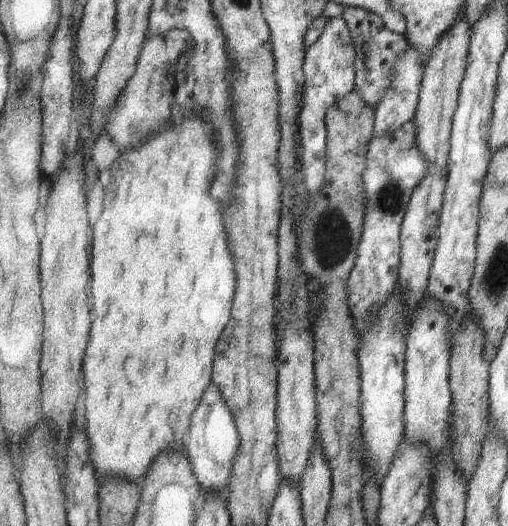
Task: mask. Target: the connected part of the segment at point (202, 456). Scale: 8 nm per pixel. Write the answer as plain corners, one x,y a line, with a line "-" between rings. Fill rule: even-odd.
212,382
192,416
192,423
185,442
185,450
193,465
195,476
198,476
199,484
202,484
204,488
204,494
211,490
227,492
234,464
241,448
241,440
234,414
230,411
224,394

